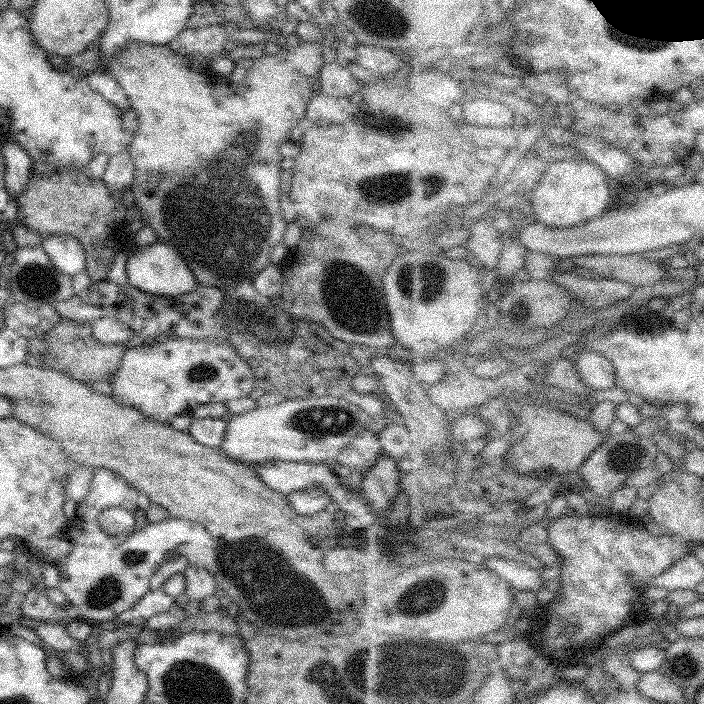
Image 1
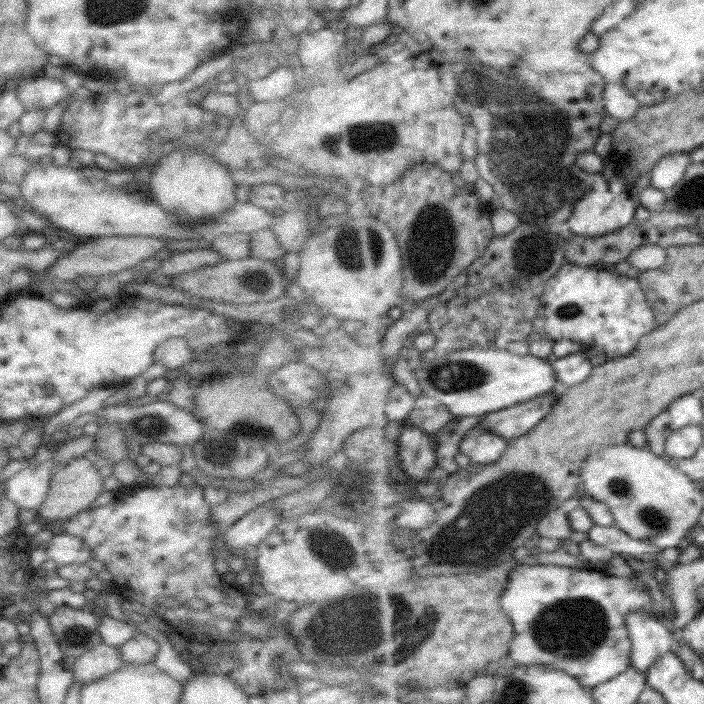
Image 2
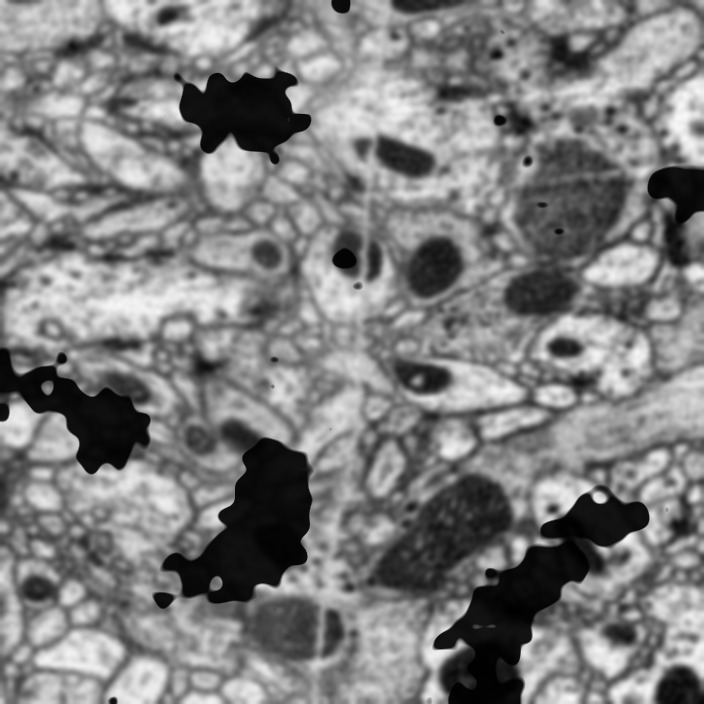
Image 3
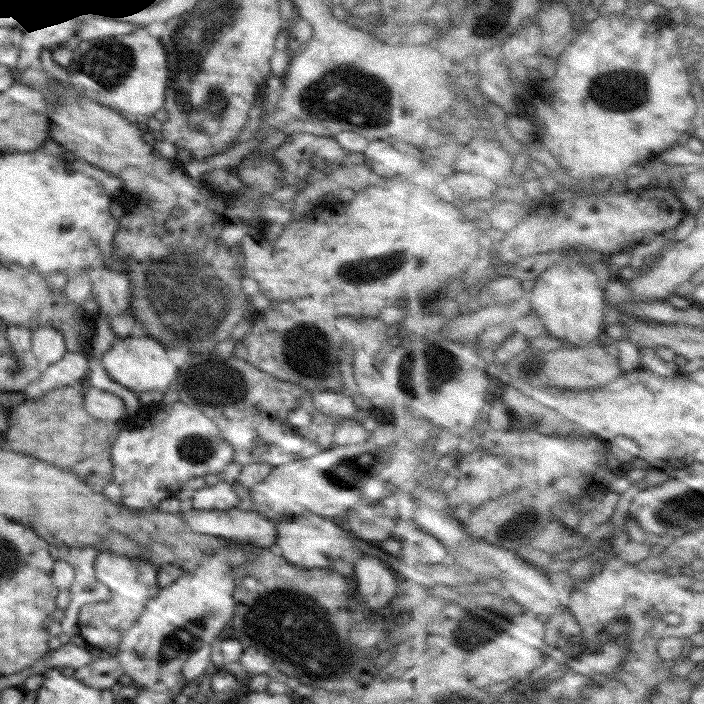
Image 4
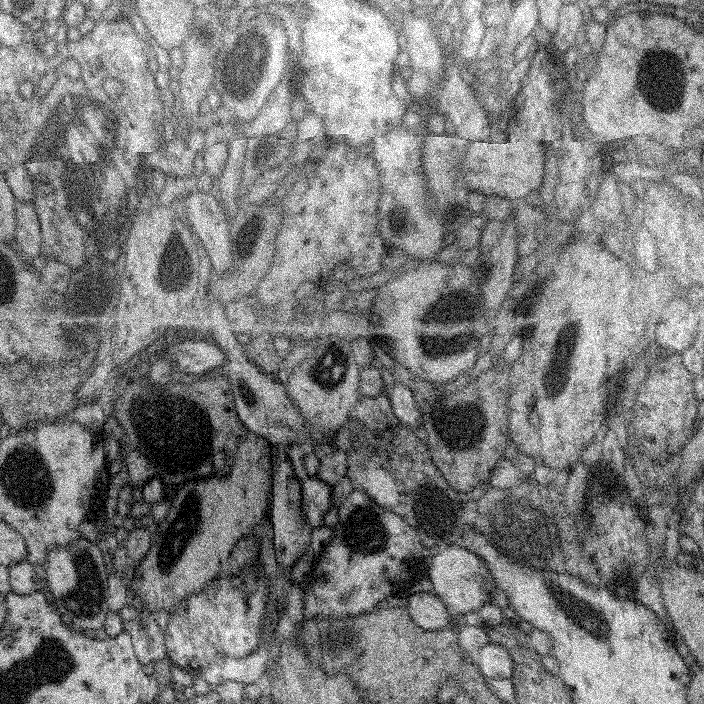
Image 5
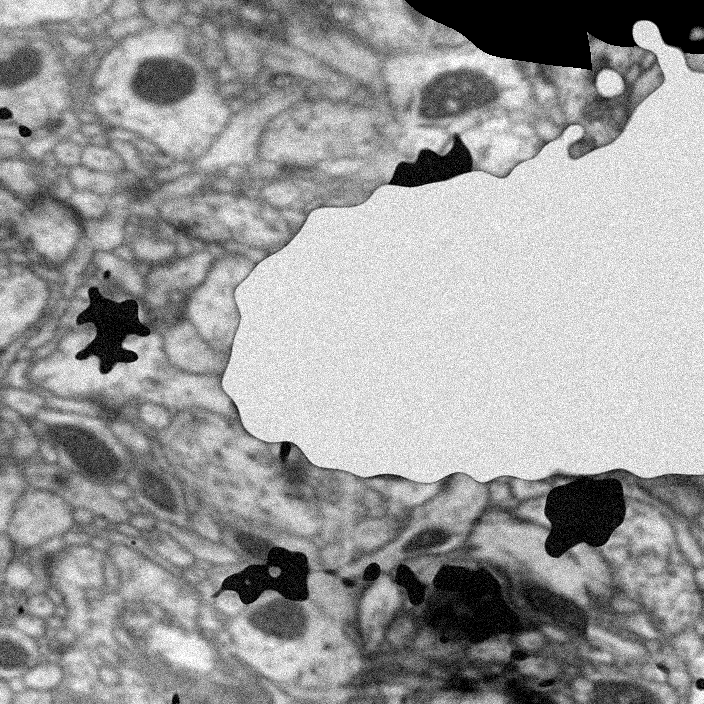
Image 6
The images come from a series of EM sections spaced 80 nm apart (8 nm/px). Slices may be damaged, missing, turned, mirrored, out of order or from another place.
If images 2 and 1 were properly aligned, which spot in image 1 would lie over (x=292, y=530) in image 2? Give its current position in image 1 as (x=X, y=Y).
(x=465, y=569)

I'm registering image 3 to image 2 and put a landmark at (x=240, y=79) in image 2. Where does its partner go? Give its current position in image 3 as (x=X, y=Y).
(x=285, y=53)

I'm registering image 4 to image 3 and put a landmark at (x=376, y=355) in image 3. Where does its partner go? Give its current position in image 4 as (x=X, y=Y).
(x=385, y=449)

